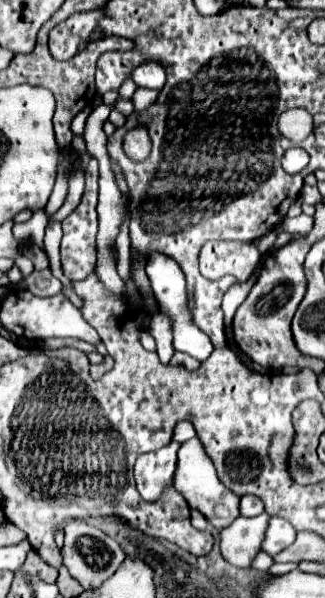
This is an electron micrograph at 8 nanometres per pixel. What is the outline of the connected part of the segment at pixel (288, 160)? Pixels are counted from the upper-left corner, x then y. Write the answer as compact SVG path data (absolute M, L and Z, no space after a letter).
M299 147L290 148L287 150L281 160L284 170L289 174L299 172L299 157L309 155L305 150Z

